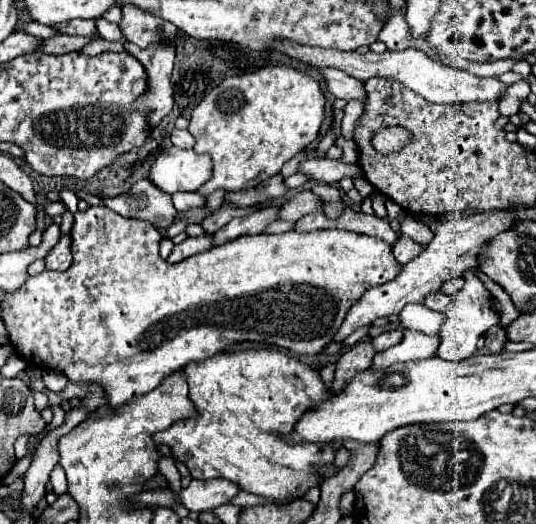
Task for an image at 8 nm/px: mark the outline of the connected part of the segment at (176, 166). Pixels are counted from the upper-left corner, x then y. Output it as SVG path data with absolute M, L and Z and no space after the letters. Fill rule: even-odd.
M169 147L155 159L155 169L149 169L149 181L161 191L173 195L177 191L197 191L211 177L213 161L209 155L199 155L193 149Z

